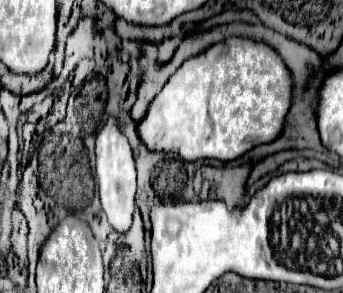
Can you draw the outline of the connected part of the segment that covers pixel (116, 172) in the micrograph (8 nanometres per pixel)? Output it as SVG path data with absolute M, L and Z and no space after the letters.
M109 118L101 128L101 132L97 134L97 172L95 174L97 174L101 206L103 206L103 212L107 214L109 224L113 226L115 232L127 234L133 224L133 210L135 210L135 190L137 190L135 162L133 162L131 146L127 138L119 132L113 118Z

